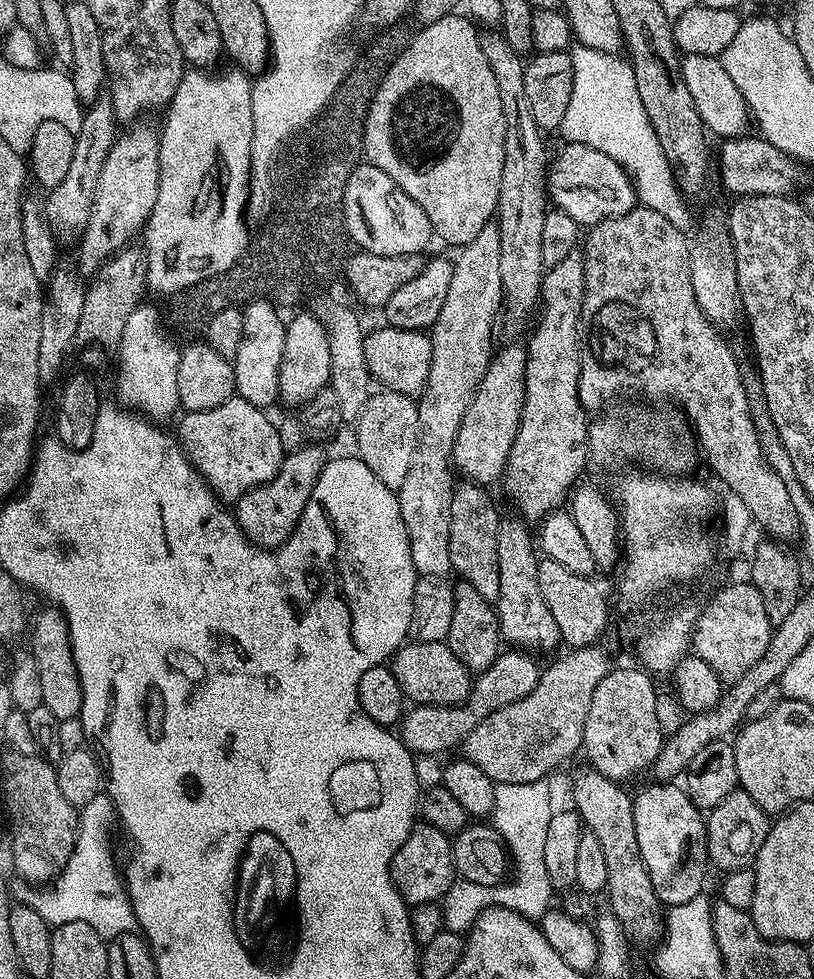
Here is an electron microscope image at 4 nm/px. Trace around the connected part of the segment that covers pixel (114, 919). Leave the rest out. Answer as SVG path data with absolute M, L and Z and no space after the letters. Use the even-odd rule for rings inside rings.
M101 794L90 798L79 809L79 828L76 832L76 845L72 851L72 857L66 862L66 866L60 871L51 886L41 887L39 890L32 890L26 896L26 903L42 918L49 926L65 924L66 922L86 922L94 926L94 930L105 941L113 940L121 932L134 932L139 929L140 923L132 909L132 903L128 897L128 889L124 886L124 877L119 867L112 865L112 852L108 849L108 823L114 820L114 805L111 795Z

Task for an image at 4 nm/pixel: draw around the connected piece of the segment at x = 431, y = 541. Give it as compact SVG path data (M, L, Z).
M493 222L482 226L482 231L475 236L474 242L463 245L459 249L460 257L455 257L454 278L450 280L450 291L446 294L446 302L442 302L442 314L432 324L432 361L430 374L424 391L418 397L418 416L420 418L420 441L414 454L414 462L410 470L402 473L404 480L398 487L402 522L406 522L406 534L410 538L410 554L414 558L414 566L420 576L447 577L452 572L450 562L450 502L454 491L452 476L452 451L454 438L458 438L458 426L462 426L462 418L480 388L482 378L488 369L488 361L494 355L492 348L492 327L496 324L496 316L501 315L504 302L502 290L502 238L500 225Z

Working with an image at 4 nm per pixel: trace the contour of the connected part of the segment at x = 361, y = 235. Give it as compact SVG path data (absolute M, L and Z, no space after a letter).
M367 162L357 163L346 182L344 227L347 239L352 239L357 249L379 256L423 253L424 247L434 240L430 218L426 218L422 206L418 206L390 174L382 174L382 170Z

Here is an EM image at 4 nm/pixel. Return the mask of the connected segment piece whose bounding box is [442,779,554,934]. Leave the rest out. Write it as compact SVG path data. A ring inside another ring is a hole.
M547 779L513 784L497 783L490 823L504 839L504 847L508 850L512 871L510 879L494 886L482 886L469 880L457 879L442 901L444 926L447 931L467 933L472 923L487 908L509 908L521 916L527 916L533 922L539 921L541 916L550 911L551 904L548 903L554 900L554 889L546 872L545 843L546 829L550 826L554 805L552 788L548 783Z

